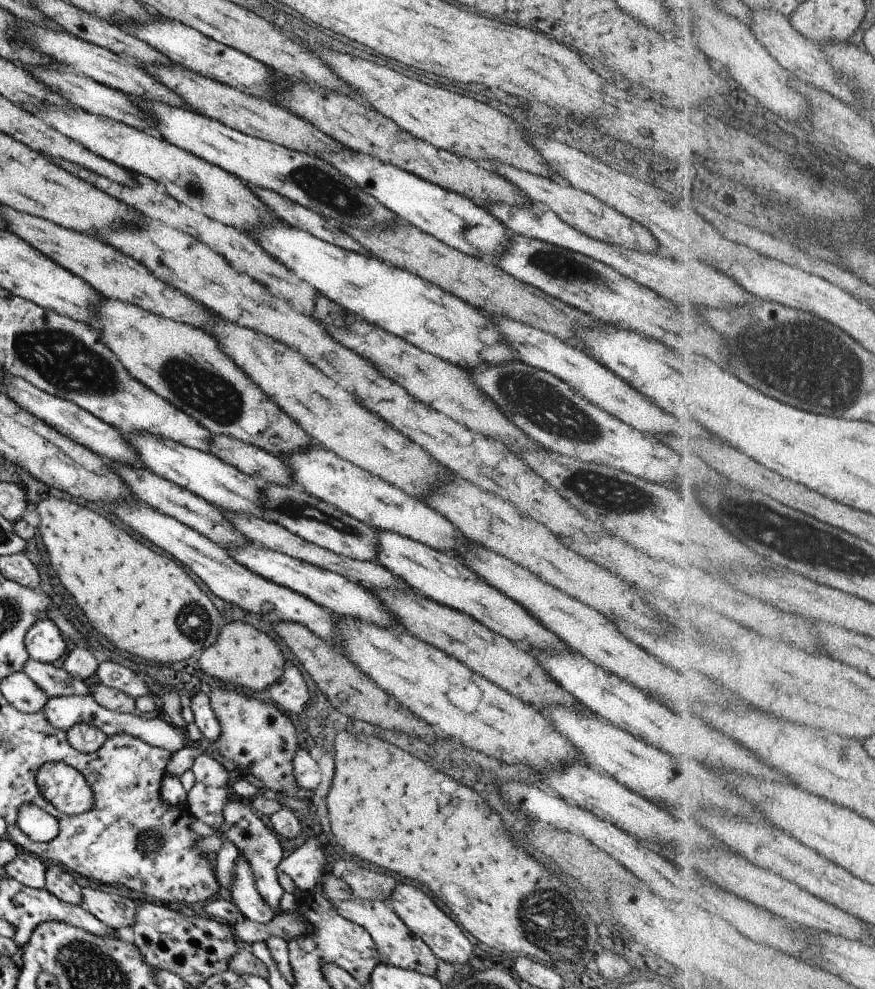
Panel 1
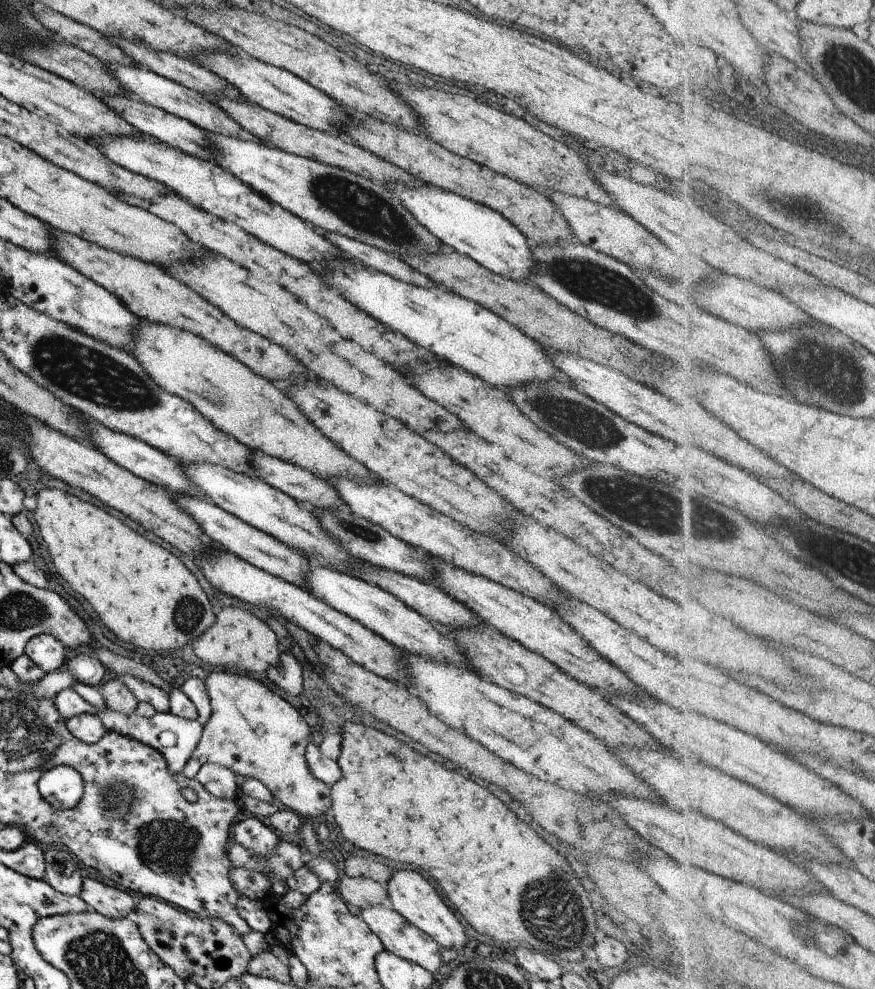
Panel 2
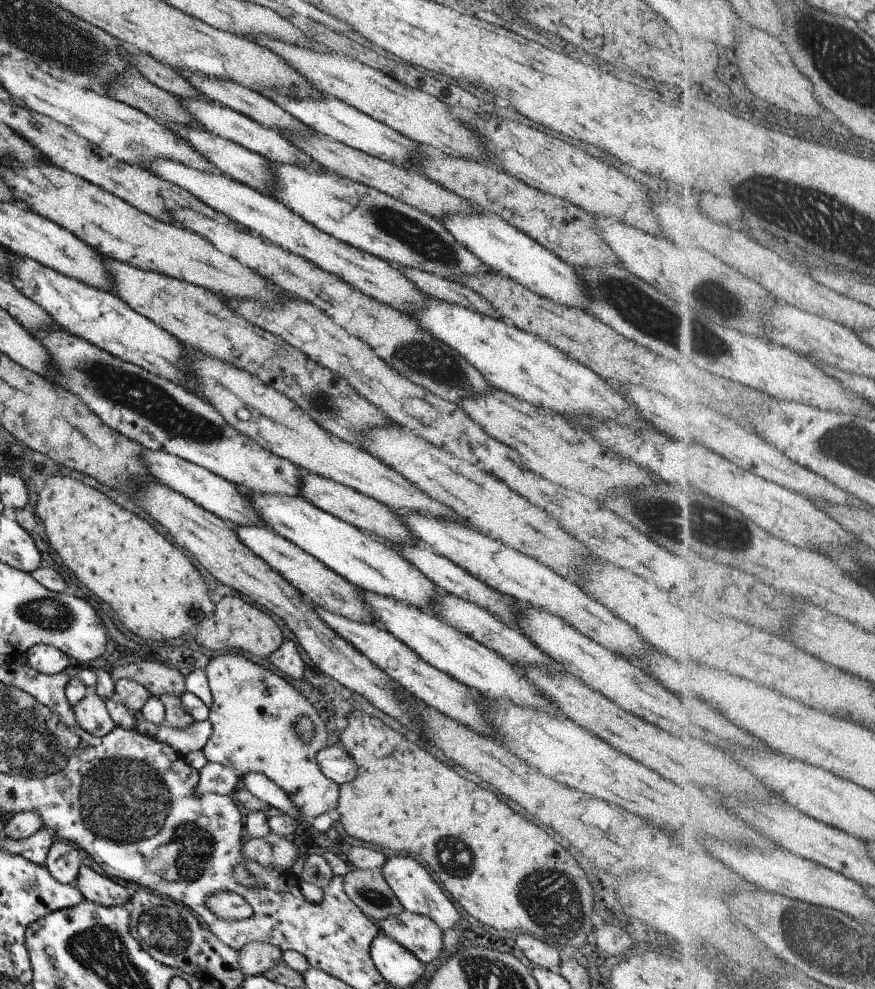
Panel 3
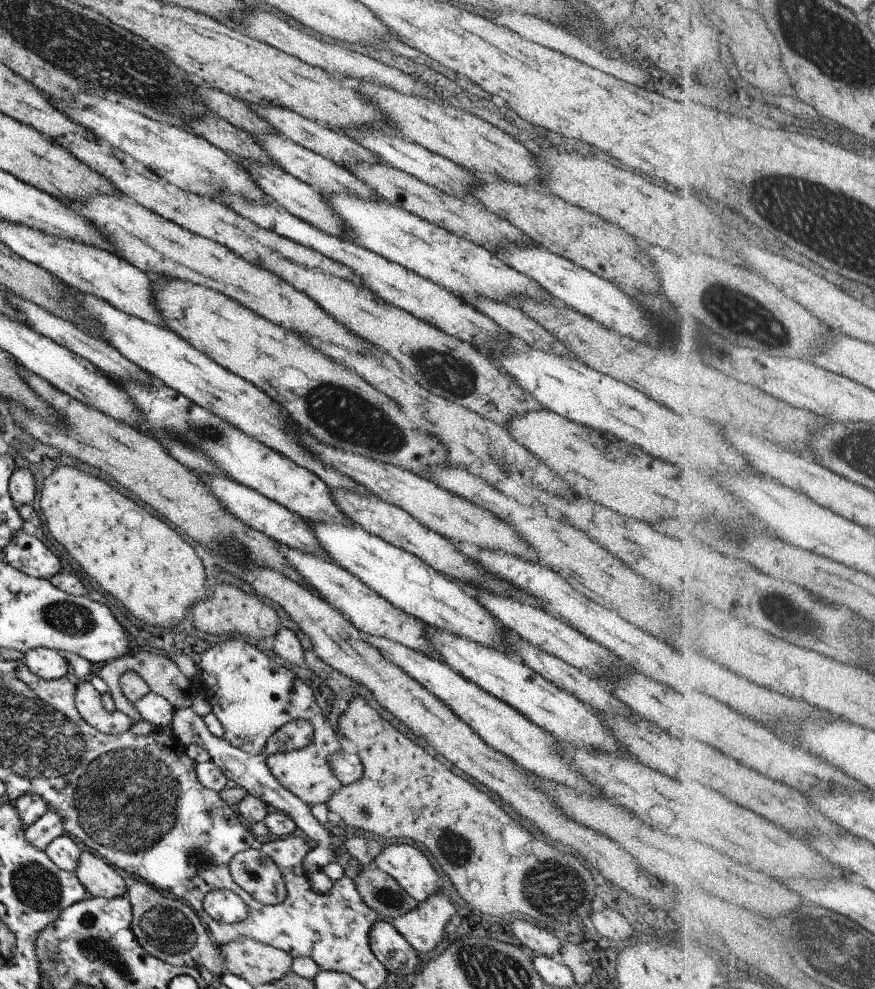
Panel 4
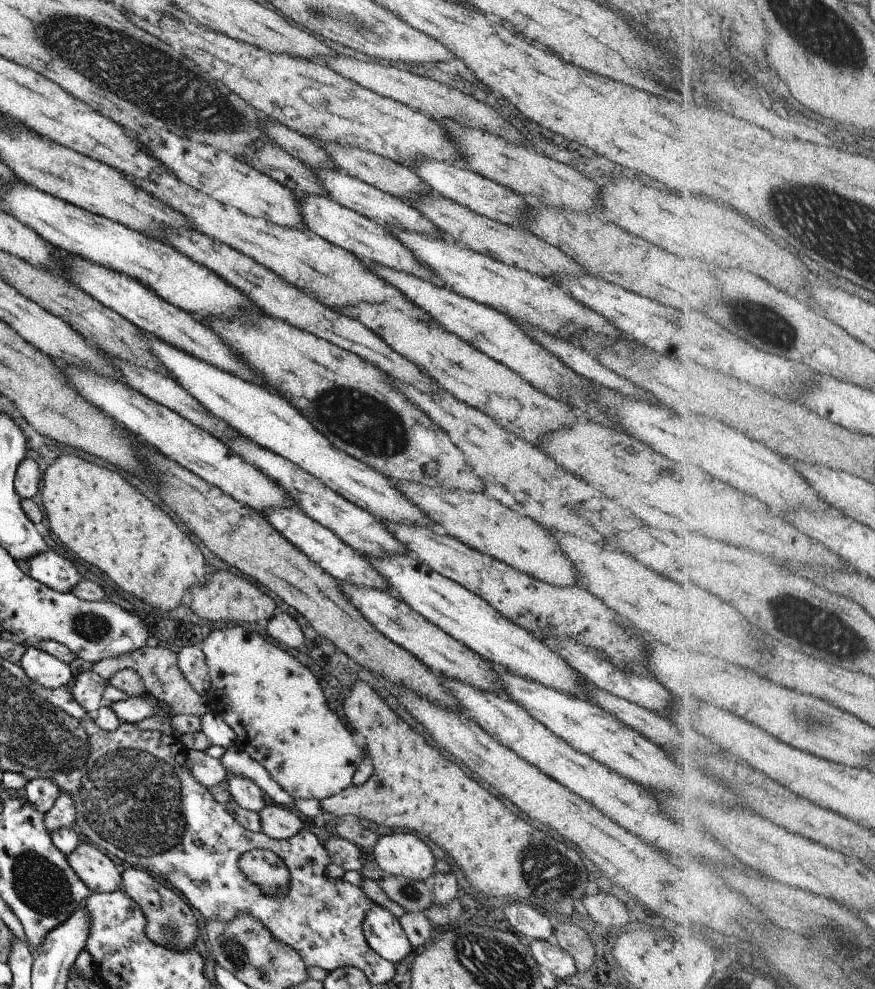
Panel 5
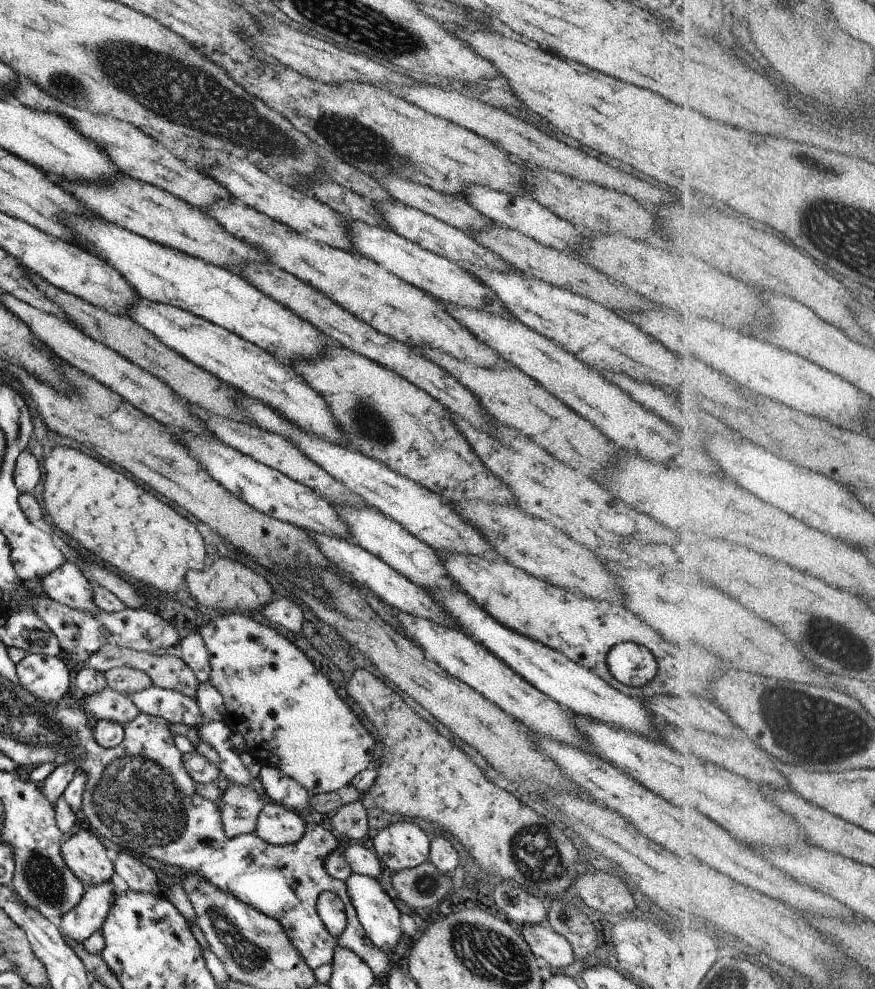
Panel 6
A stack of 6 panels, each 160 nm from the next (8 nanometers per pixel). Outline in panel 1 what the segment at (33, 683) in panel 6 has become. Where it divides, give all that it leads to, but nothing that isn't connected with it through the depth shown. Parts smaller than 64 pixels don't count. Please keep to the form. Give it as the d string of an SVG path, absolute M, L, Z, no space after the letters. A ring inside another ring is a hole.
M43 619L31 625L25 633L24 647L29 659L47 664L58 664L67 652L69 642L63 641L53 621Z

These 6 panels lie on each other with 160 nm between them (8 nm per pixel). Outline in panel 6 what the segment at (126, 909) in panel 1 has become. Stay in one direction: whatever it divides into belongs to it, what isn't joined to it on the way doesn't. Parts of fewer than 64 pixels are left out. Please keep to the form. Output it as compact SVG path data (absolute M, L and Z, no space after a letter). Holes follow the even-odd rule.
M80 828L69 838L63 839L60 852L63 862L85 886L109 882L114 872L103 844L89 830Z

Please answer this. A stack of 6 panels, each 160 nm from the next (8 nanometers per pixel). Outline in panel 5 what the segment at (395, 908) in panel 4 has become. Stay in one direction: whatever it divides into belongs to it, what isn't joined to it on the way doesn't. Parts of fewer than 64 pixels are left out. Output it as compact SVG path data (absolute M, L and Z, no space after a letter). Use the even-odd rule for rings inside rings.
M383 874L377 884L387 898L403 907L406 913L421 913L433 904L429 881Z

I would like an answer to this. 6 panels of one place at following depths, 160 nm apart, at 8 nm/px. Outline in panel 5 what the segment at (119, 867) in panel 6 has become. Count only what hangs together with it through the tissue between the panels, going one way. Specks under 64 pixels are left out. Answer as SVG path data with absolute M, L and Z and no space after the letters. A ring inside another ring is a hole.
M125 868L121 872L122 892L131 898L144 916L143 934L153 944L169 948L173 952L189 952L195 946L197 930L201 929L201 920L187 903L183 902L173 890L169 890L141 868Z

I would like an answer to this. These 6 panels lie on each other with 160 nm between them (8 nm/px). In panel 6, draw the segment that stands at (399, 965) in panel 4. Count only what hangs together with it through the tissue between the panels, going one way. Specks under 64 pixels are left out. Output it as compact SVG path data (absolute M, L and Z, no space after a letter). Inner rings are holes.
M352 873L345 881L347 895L351 900L354 912L361 924L370 943L385 954L398 943L402 931L400 928L400 914L402 909L397 909L394 902L383 892L375 878Z

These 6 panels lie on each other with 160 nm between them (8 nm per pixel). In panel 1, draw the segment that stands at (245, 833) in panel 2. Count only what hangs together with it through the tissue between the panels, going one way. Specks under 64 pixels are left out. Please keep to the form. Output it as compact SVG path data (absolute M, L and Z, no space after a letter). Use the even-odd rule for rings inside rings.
M243 800L238 802L227 802L222 810L222 823L219 828L208 827L204 822L195 818L191 819L191 830L194 830L201 837L219 837L223 836L235 846L239 855L247 861L251 869L254 885L260 897L266 902L270 909L274 910L274 914L279 912L278 902L284 893L279 883L277 883L276 866L283 859L281 846L275 838L275 834L263 824L263 822L253 812L249 804Z

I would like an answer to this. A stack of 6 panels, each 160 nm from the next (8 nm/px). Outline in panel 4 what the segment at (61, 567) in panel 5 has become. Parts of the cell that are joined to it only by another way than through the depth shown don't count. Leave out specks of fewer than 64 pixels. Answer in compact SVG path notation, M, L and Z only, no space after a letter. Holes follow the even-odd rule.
M17 530L1 548L6 563L27 576L49 580L59 573L59 560L36 537Z

